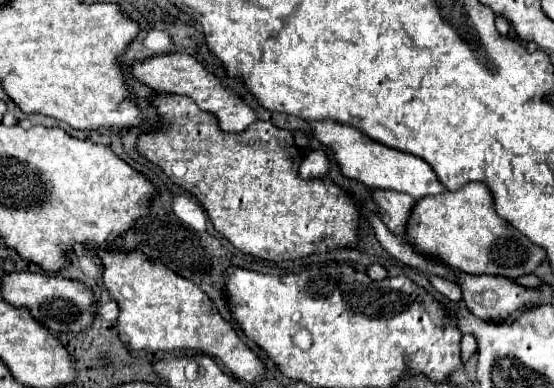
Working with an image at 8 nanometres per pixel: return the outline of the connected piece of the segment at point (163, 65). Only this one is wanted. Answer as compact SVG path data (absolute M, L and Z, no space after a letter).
M169 52L169 54L161 54L161 56L153 56L153 58L147 58L147 60L141 60L141 62L135 62L131 66L131 74L151 86L153 90L157 92L165 92L165 94L179 94L179 96L189 96L195 100L195 104L201 108L201 110L207 110L211 114L217 116L219 120L219 126L225 130L225 132L245 132L255 120L257 120L257 114L251 106L247 106L243 102L243 98L233 90L229 88L227 84L223 84L213 72L207 72L193 56L189 54L181 54L181 52Z

